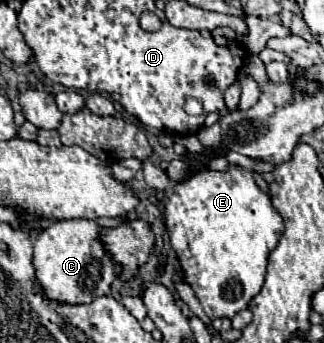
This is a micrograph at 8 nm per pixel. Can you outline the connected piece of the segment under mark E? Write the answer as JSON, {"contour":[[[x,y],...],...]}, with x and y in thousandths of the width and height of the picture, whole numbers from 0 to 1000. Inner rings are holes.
{"contour":[[[710,484],[698,501],[599,501],[593,513],[537,542],[531,566],[506,589],[506,630],[525,711],[568,787],[568,816],[593,834],[636,921],[648,921],[654,933],[722,927],[741,904],[765,898],[772,875],[802,851],[815,828],[827,746],[852,723],[877,676],[870,630],[840,606],[827,566],[815,566],[790,542],[778,501],[741,484]]]}

